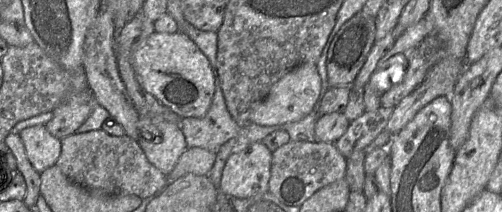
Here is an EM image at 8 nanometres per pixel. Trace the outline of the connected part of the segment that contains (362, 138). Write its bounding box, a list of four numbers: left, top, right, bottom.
[334,107,393,158]

